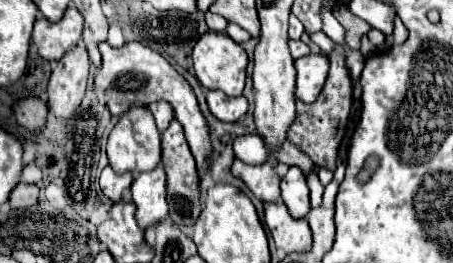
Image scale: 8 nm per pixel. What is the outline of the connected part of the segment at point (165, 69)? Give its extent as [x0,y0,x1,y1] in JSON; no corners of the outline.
[95,43,211,177]

